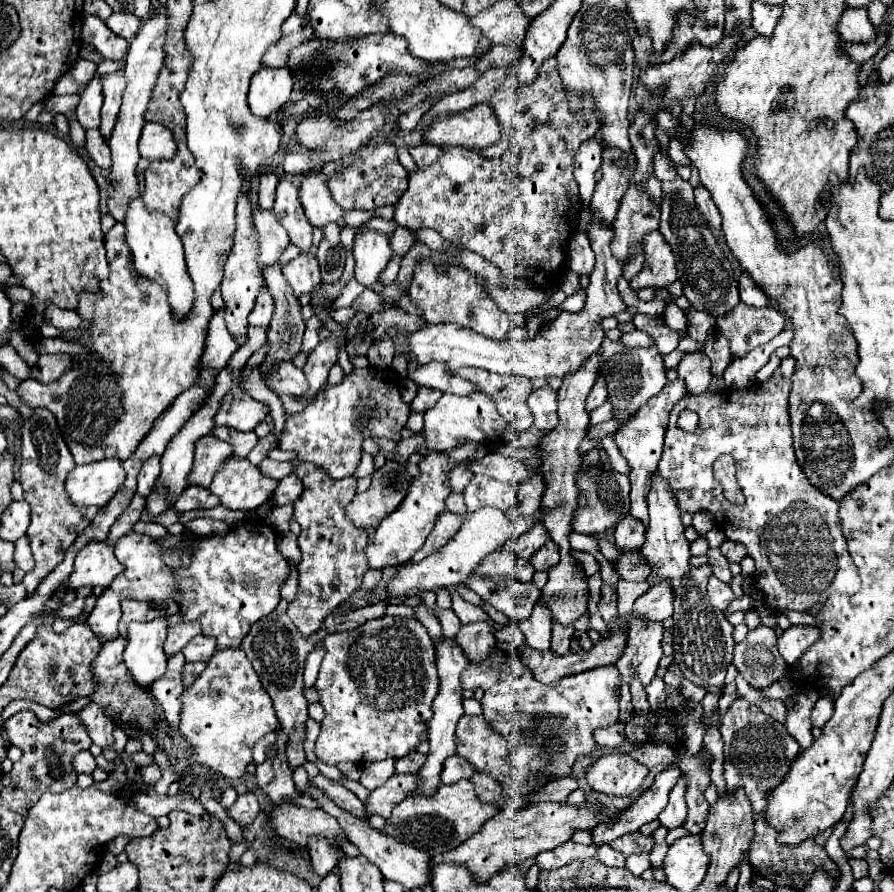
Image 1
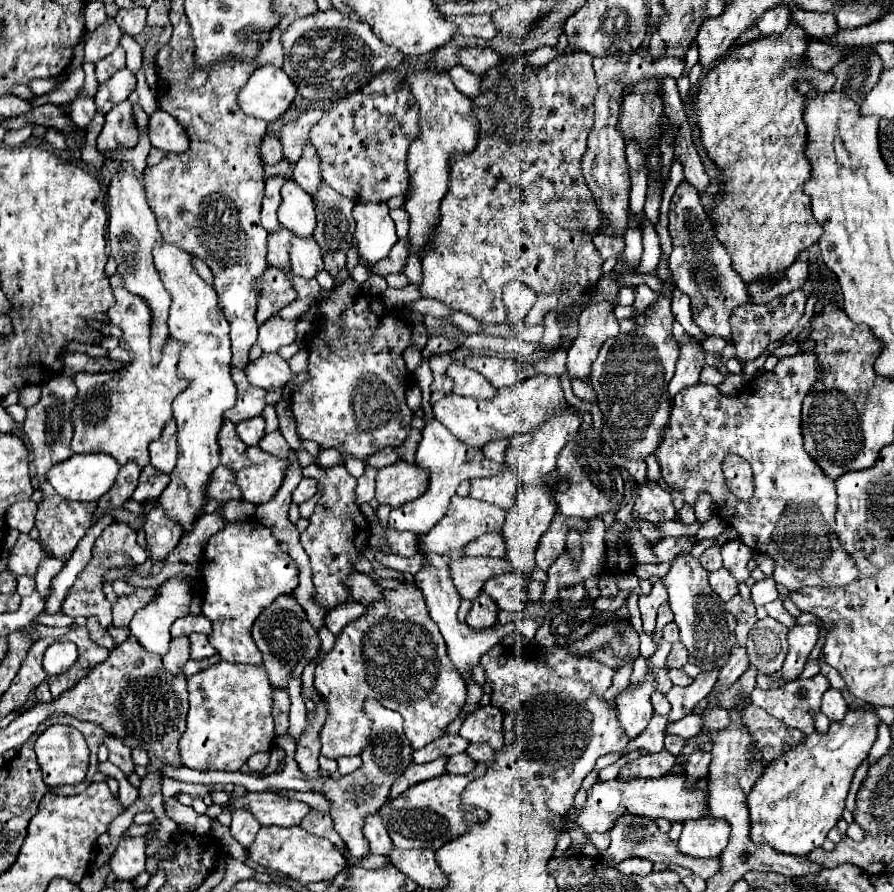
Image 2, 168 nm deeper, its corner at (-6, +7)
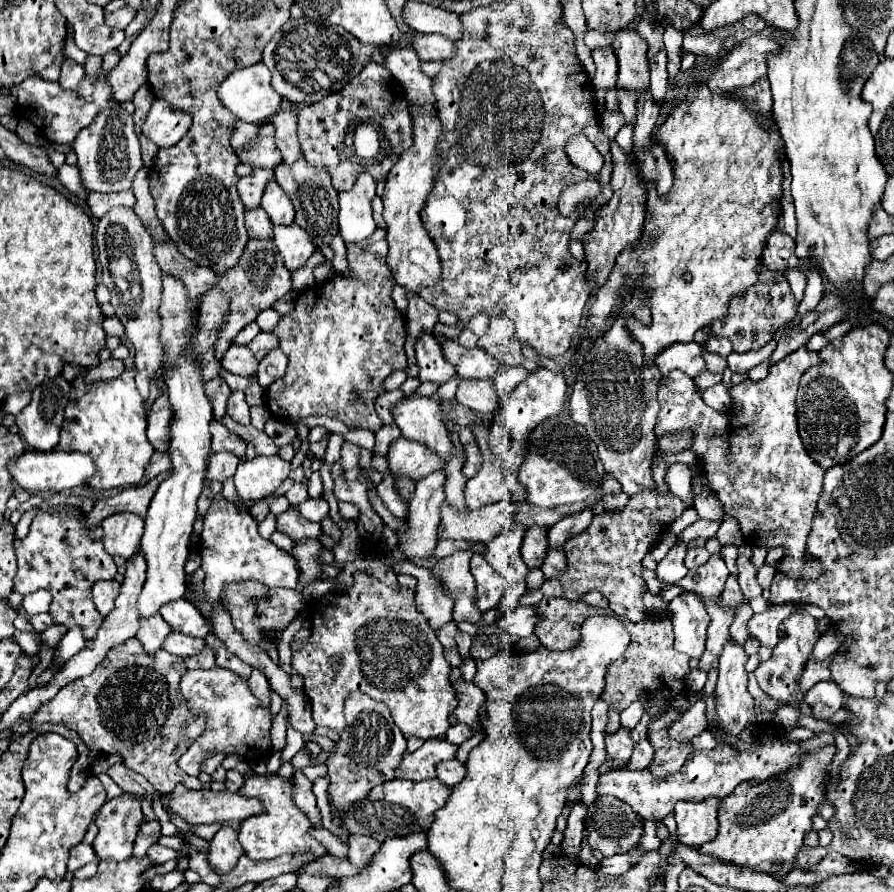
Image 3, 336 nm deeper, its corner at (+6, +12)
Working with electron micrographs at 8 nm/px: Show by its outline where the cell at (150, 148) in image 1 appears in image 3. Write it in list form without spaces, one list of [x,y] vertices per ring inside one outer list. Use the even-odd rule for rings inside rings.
[[[156,99],[142,125],[142,135],[158,147],[172,147],[186,135],[190,123],[192,117],[188,113],[172,111],[166,101]]]

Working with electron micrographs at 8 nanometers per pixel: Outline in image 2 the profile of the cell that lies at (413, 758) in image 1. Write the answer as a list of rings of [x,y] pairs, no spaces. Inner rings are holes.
[[[444,734],[442,738],[426,744],[420,750],[416,750],[414,752],[414,762],[422,764],[422,762],[430,762],[430,760],[434,760],[438,756],[460,754],[460,752],[466,750],[466,746],[468,746],[468,742],[462,736],[458,736],[458,734]]]

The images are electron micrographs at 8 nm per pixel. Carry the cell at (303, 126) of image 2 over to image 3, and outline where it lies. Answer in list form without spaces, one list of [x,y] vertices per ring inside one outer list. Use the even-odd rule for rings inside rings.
[[[270,121],[264,123],[260,127],[258,137],[250,145],[246,145],[242,151],[238,151],[240,161],[252,163],[256,167],[268,167],[268,169],[278,167],[282,163],[282,155],[274,143],[274,133],[276,133],[276,127],[272,127]]]

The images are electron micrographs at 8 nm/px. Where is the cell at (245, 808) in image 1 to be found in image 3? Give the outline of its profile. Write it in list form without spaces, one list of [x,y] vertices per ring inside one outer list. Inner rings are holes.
[[[222,825],[222,829],[210,841],[208,863],[214,867],[216,873],[228,873],[232,871],[240,855],[244,855],[244,851],[238,841],[238,831],[230,825]]]

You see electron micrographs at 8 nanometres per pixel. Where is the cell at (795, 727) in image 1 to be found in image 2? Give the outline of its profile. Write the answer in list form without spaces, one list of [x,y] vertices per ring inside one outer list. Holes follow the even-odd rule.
[[[816,674],[808,680],[794,680],[784,688],[776,690],[752,690],[752,702],[772,716],[784,720],[790,728],[796,728],[804,734],[812,734],[812,712],[820,710],[820,698],[830,688],[830,682],[824,674]]]

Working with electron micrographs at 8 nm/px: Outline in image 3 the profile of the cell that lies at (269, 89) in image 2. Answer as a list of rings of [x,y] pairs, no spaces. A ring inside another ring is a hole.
[[[256,63],[256,65],[244,67],[244,69],[232,71],[222,81],[222,85],[218,89],[218,97],[220,97],[222,105],[232,111],[232,115],[236,115],[240,121],[250,121],[250,123],[262,123],[268,117],[272,117],[274,113],[278,113],[280,101],[282,101],[282,97],[270,85],[270,71],[268,71],[268,67],[264,67],[264,63]]]

